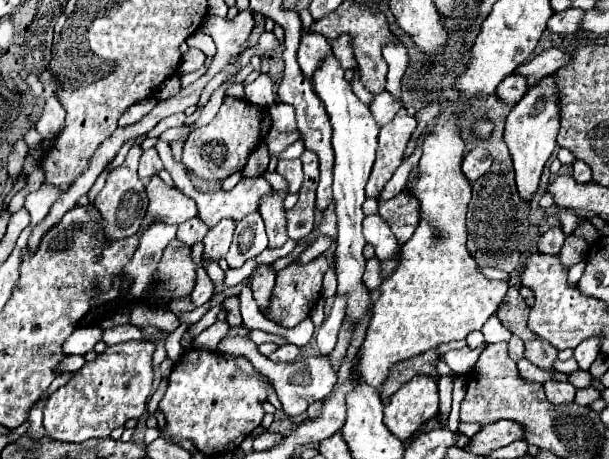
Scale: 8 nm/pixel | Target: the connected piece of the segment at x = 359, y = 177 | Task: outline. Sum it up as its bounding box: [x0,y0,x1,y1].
[312,54,380,326]

